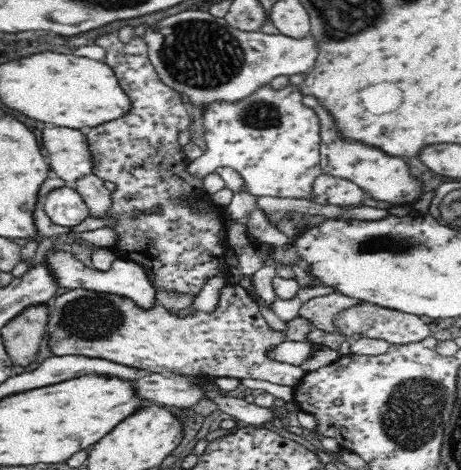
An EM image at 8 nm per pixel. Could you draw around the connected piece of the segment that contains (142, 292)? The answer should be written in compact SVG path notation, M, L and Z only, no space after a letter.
M51 250L47 252L45 262L47 262L49 270L53 272L52 274L61 287L71 290L91 290L129 298L133 300L135 306L139 306L143 310L151 309L157 302L155 297L156 289L149 282L145 271L137 266L137 263L115 260L108 271L97 271L94 268L85 267L81 261L77 261L69 252L51 252Z

